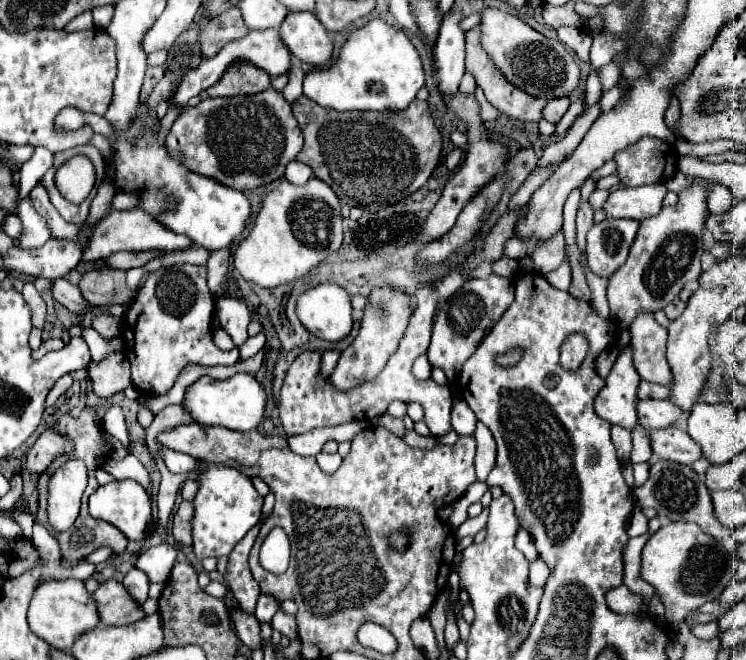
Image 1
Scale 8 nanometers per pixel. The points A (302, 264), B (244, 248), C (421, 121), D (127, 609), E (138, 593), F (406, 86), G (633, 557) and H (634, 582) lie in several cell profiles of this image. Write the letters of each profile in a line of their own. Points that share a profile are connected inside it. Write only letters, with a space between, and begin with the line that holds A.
A B
C
D
E
F
G H

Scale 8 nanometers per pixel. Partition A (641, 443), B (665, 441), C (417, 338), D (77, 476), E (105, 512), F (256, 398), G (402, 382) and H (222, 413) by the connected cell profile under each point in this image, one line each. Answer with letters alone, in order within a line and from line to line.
A
B
C G
D
E
F H

